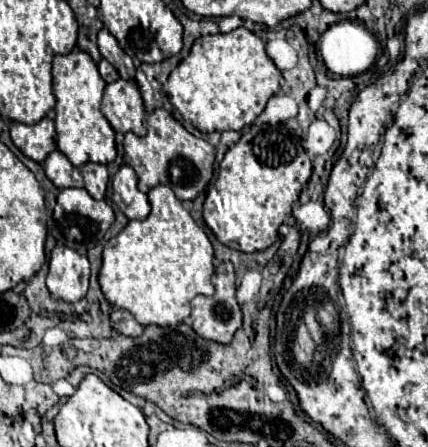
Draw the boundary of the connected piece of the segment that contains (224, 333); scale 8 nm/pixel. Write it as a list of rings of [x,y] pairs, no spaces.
[[[222,261],[216,265],[216,273],[212,275],[212,285],[214,285],[214,295],[212,297],[194,297],[192,301],[192,321],[194,321],[194,331],[204,337],[204,339],[212,339],[218,343],[230,343],[236,329],[242,325],[242,313],[240,313],[240,305],[236,301],[236,275],[234,275],[234,267],[230,261]]]

